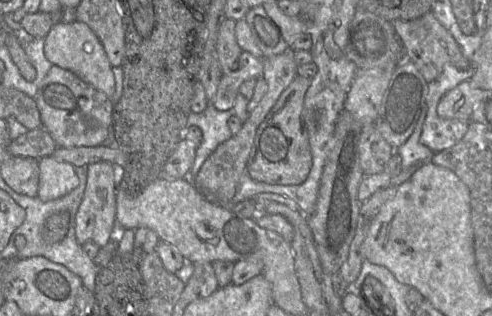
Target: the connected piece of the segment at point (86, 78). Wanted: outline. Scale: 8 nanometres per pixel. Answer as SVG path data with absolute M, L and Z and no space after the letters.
M57 22L45 37L45 57L52 65L74 73L85 83L112 99L115 93L115 77L100 40L83 22Z

